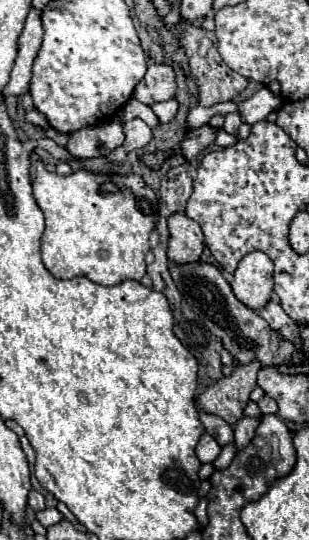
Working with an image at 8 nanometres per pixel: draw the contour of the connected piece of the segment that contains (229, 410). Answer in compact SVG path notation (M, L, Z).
M258 362L248 366L236 366L232 376L220 378L212 388L206 388L198 398L198 410L206 414L216 414L234 426L250 402L250 392L256 386L256 374L260 370Z

